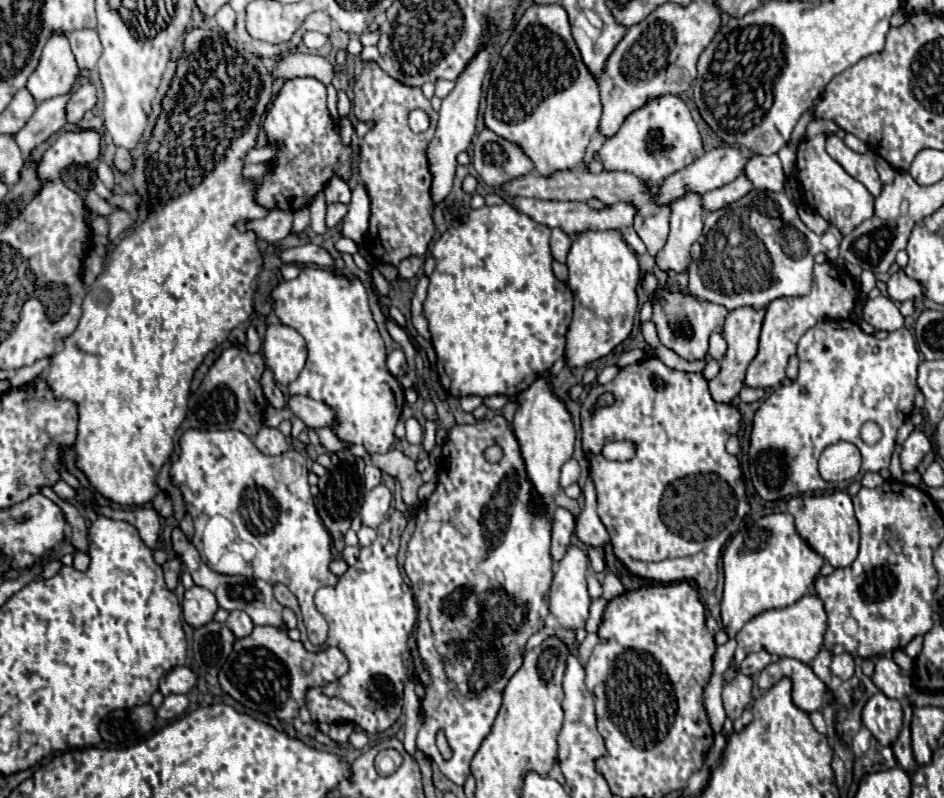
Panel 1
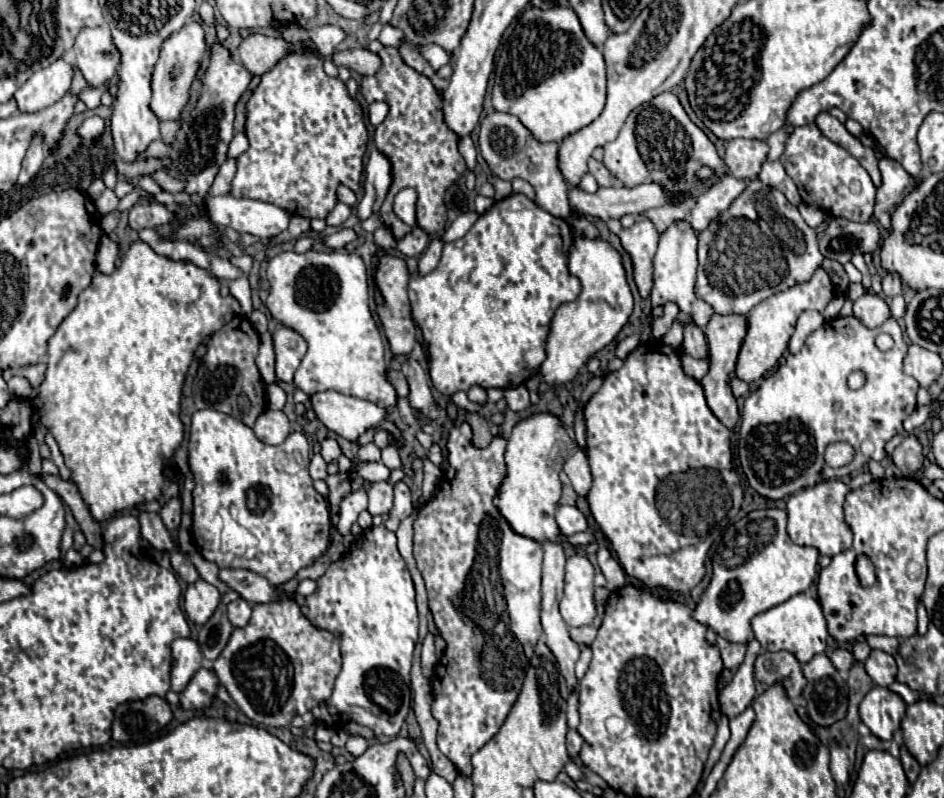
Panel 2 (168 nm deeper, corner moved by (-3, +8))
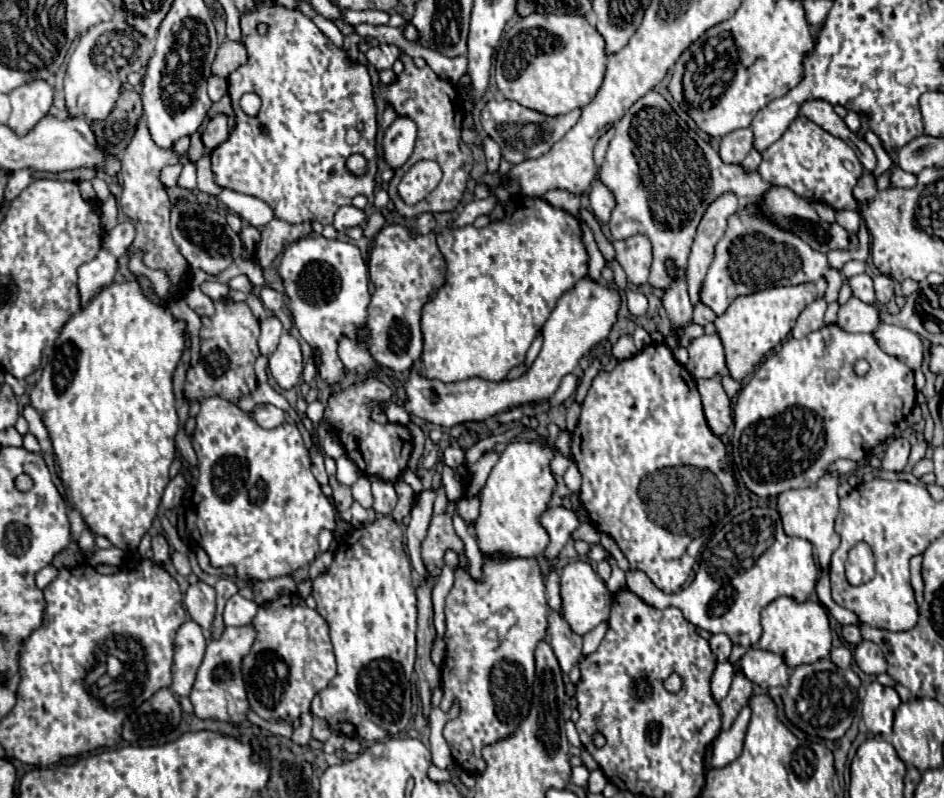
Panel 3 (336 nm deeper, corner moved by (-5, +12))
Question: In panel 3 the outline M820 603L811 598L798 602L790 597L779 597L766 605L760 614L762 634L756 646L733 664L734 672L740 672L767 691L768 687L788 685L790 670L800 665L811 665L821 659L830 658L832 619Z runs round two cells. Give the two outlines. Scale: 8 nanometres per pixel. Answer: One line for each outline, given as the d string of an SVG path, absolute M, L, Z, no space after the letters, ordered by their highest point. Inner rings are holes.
M779 597L771 601L760 614L762 634L758 648L780 655L789 670L830 658L833 627L829 622L832 623L832 619L823 606L815 598L798 602L790 597Z
M758 646L748 651L733 664L734 672L740 672L751 681L767 691L768 687L788 685L790 670L783 658L776 653L762 650Z

